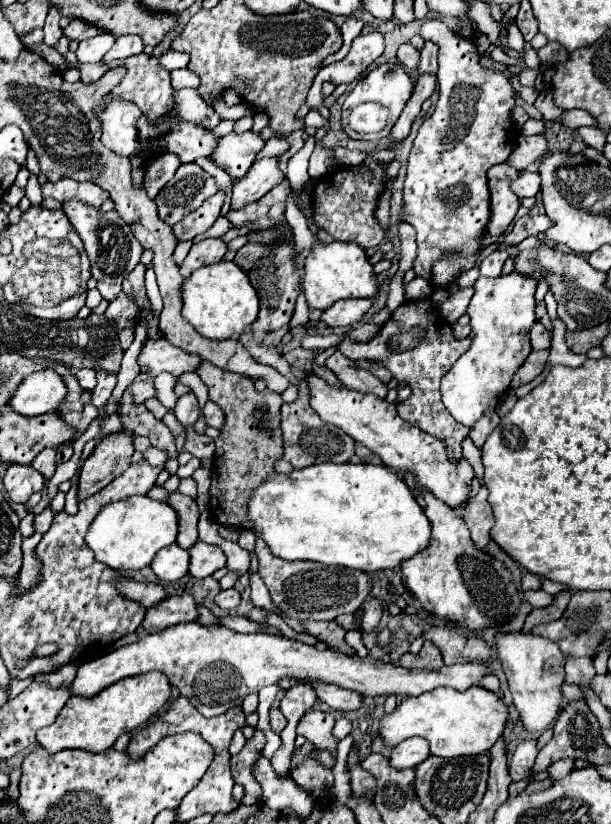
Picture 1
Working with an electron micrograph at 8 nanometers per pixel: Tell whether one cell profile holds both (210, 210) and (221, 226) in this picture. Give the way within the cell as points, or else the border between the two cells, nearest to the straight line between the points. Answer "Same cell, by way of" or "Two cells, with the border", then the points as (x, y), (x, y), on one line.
Two cells, with the border (193, 240), (196, 236), (206, 233), (220, 216)

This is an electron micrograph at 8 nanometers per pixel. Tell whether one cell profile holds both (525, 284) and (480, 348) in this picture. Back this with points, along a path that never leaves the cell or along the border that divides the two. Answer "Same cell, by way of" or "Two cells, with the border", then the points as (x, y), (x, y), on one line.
Same cell, by way of (524, 292), (508, 301), (492, 337)

